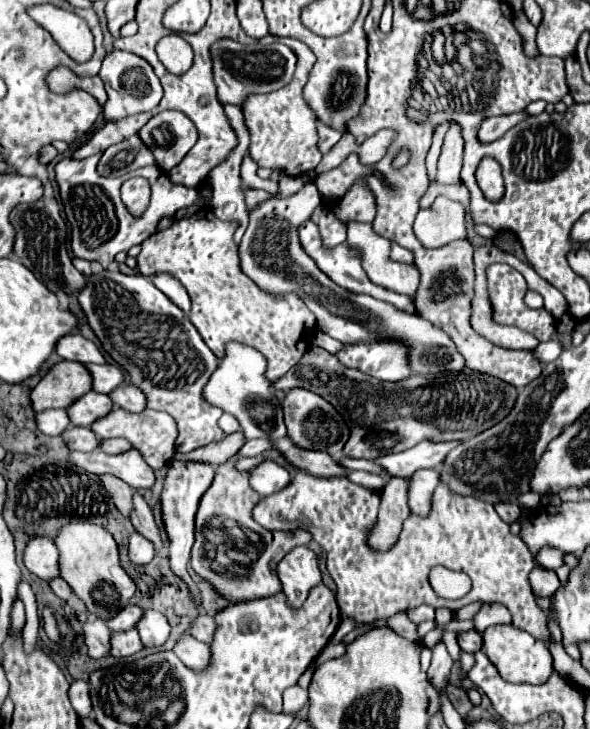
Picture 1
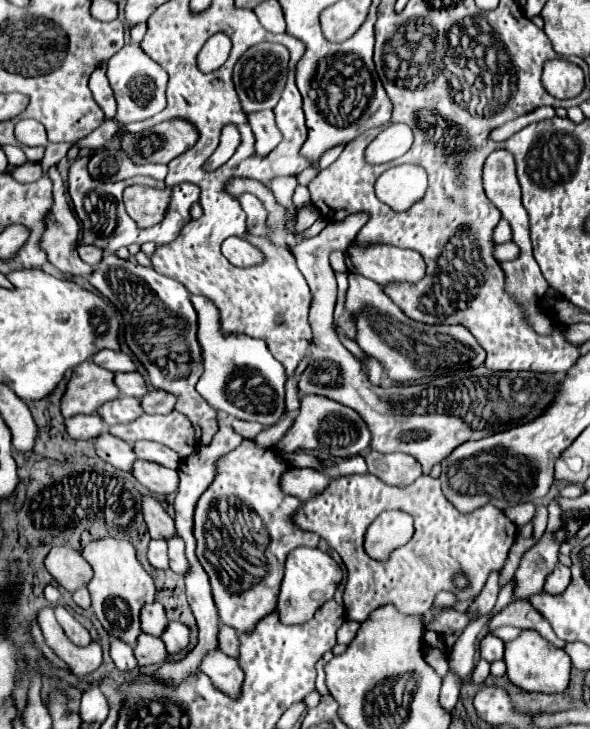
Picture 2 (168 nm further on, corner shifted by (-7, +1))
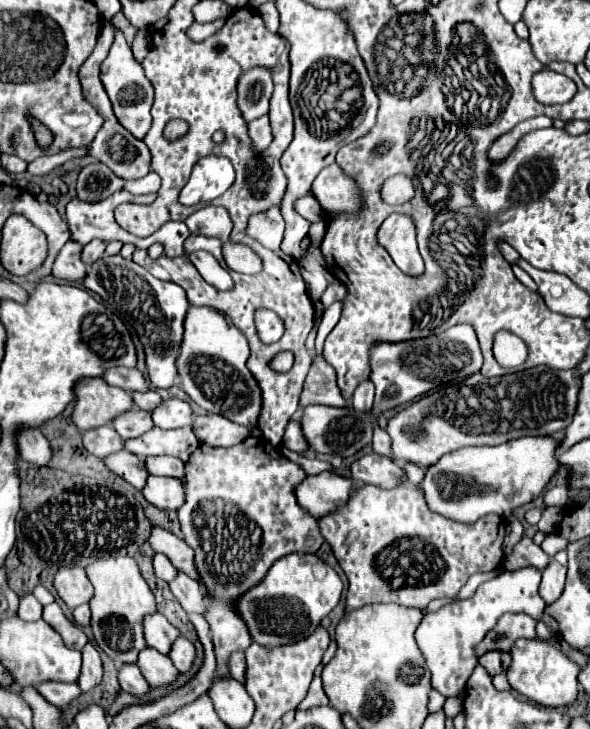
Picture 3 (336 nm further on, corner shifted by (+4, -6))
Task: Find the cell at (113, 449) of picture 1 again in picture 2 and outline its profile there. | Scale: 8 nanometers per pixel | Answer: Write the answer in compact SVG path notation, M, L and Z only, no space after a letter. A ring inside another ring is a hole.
M134 442L132 448L134 448L136 458L140 458L140 460L156 462L156 464L162 464L166 468L178 468L180 456L174 450L170 450L168 446L164 446L164 444L156 444L156 442Z

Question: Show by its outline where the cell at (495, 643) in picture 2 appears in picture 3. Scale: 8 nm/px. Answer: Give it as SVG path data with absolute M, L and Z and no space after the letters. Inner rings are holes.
M489 651L483 657L479 657L479 663L487 669L487 673L493 677L497 673L505 673L511 665L511 655L509 653L501 653L501 651Z

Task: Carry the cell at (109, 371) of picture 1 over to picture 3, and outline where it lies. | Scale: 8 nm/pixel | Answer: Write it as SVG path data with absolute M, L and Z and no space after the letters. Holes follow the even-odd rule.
M149 391L149 393L133 393L135 405L143 411L153 411L157 405L161 405L163 397L157 391Z

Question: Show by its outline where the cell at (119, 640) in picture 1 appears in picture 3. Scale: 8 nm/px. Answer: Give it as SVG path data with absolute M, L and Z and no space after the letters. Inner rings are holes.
M151 647L141 651L137 665L139 665L141 673L145 675L145 679L155 687L175 683L175 679L179 675L173 661L169 661L167 655L157 653L157 649L151 649Z

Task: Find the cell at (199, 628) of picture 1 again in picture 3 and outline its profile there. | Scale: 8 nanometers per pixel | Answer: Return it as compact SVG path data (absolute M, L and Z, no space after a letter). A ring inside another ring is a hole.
M241 651L231 655L229 667L231 667L231 677L237 679L237 681L243 681L243 683L245 683L245 655L243 655Z

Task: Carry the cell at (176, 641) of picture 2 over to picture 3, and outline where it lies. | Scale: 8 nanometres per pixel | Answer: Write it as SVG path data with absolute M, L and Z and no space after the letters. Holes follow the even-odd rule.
M179 637L179 639L173 643L173 649L171 649L169 657L171 657L173 665L175 665L181 673L185 673L185 671L191 669L193 661L195 661L195 647L193 647L193 643L191 643L189 639Z

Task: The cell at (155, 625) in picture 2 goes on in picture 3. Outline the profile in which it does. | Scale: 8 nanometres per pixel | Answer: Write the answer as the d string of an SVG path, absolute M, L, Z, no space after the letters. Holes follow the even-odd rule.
M153 613L153 615L145 617L143 625L145 625L147 645L157 649L163 655L169 655L169 649L171 649L173 641L181 635L181 631L177 627L173 627L161 613Z

